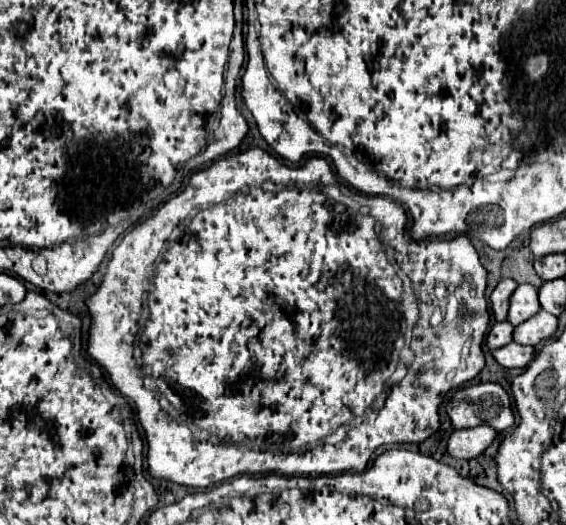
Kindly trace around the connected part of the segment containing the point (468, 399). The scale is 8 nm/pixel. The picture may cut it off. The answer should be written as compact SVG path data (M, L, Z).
M495 382L453 390L445 410L455 430L485 424L497 432L503 432L515 424L509 394Z

